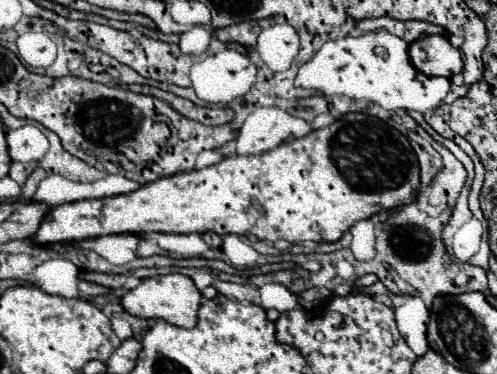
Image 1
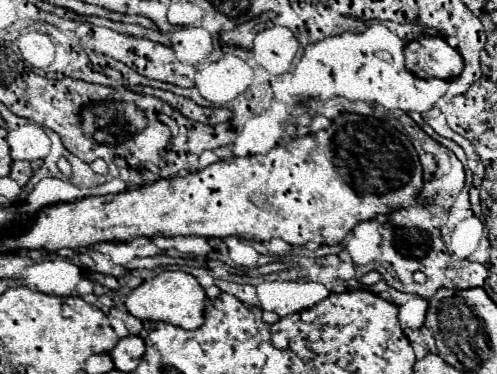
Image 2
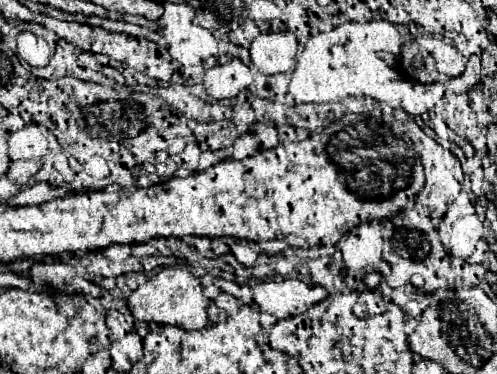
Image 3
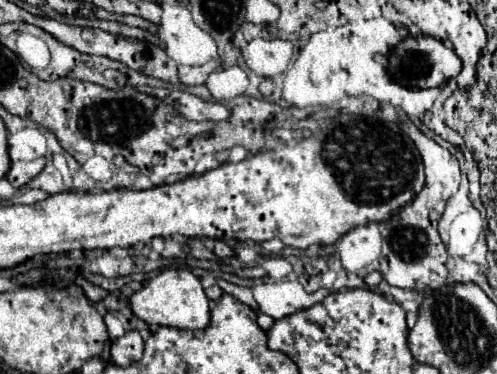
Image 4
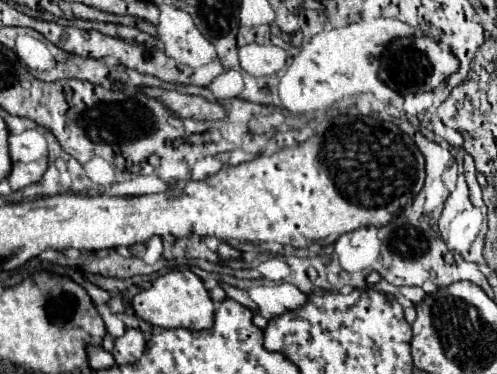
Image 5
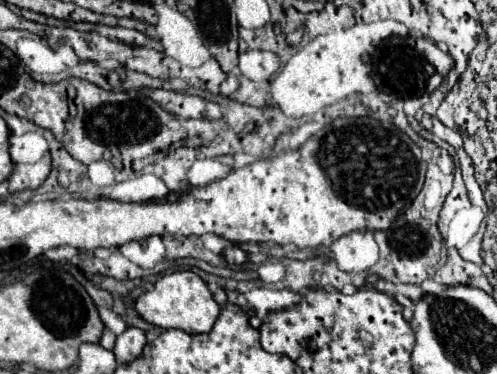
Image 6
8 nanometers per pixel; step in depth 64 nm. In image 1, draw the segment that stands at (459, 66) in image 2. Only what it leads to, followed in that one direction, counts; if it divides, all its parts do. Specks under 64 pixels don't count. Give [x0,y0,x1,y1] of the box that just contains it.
[410,34,464,78]

